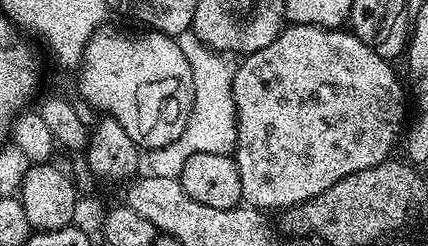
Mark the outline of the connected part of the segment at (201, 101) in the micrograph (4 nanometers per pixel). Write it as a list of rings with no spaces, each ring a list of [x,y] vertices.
[[[192,31],[180,33],[175,40],[191,67],[193,106],[187,127],[183,127],[183,135],[179,135],[179,139],[175,139],[166,149],[148,150],[148,172],[154,177],[166,176],[168,169],[165,168],[168,165],[180,166],[182,161],[191,159],[191,155],[232,154],[237,147],[237,108],[233,98],[233,80],[237,74],[238,62],[232,56],[207,48]]]

